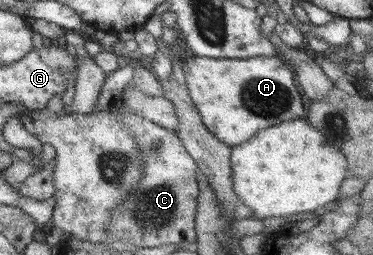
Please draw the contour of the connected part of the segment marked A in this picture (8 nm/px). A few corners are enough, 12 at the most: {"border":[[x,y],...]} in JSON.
{"border":[[193,56],[186,85],[230,147],[304,117],[276,56]]}

